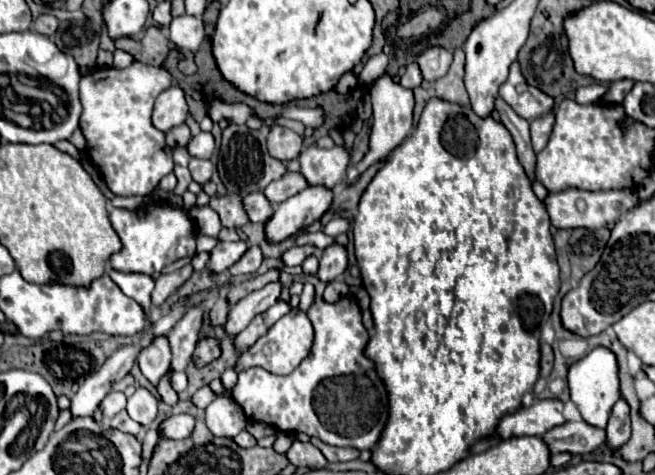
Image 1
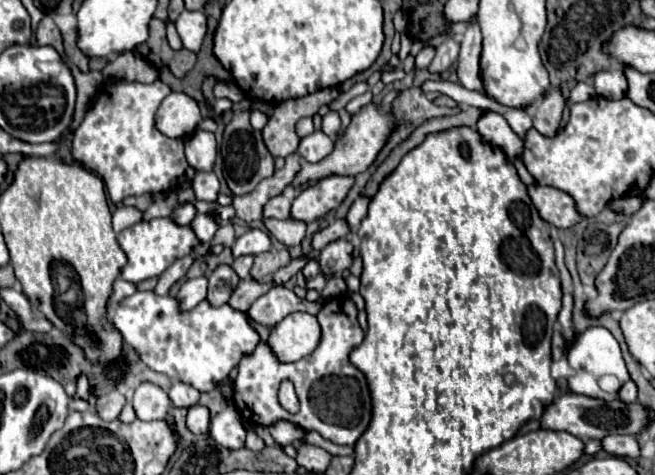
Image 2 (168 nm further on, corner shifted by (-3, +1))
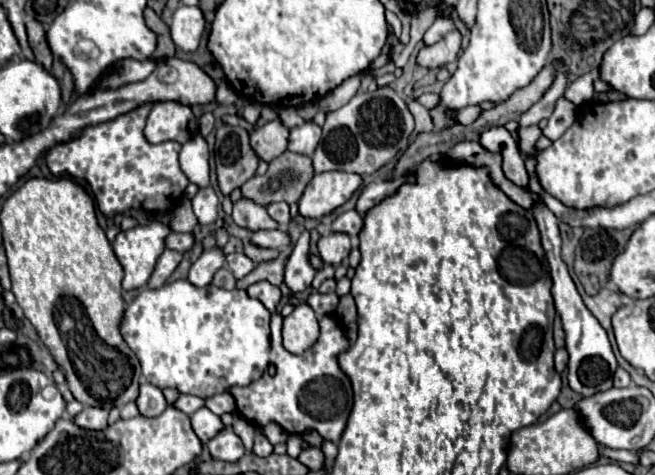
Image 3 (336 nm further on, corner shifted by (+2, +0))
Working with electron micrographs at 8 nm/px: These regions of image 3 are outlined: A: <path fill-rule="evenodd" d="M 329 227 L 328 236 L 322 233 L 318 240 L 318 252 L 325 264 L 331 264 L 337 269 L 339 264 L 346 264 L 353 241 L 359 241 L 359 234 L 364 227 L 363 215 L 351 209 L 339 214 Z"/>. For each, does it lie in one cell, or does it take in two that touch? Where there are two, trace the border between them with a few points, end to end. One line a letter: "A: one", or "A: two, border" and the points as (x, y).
A: two, border (330, 231), (343, 231), (352, 241)

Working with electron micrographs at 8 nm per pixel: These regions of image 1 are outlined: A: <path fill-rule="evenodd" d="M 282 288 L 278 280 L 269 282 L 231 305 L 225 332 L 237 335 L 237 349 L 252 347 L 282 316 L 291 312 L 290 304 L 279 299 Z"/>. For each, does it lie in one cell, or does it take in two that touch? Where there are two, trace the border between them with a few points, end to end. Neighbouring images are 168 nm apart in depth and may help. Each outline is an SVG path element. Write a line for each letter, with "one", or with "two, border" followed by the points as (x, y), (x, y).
A: two, border (279, 299), (264, 311), (258, 313), (237, 335)

